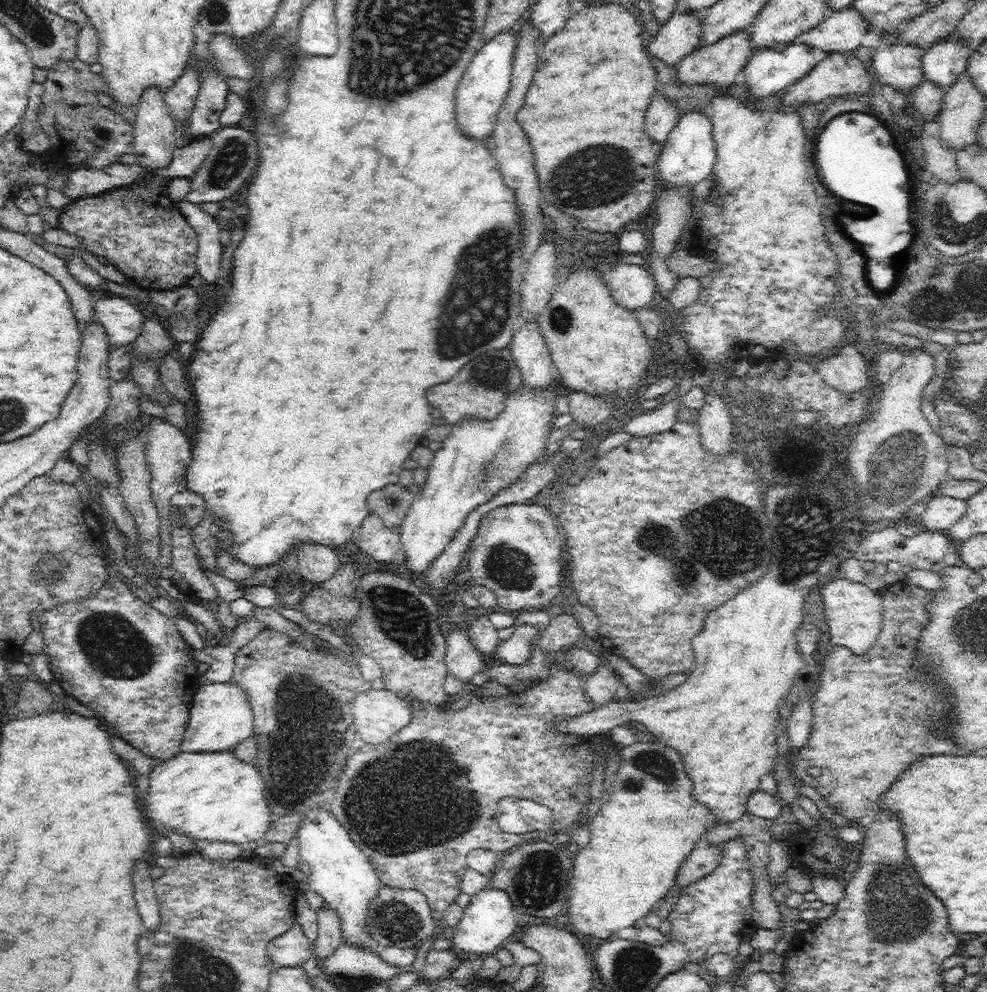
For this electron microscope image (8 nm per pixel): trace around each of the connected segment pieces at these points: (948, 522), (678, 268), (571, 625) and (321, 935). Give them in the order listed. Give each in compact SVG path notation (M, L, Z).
M946 495L931 497L926 503L927 508L922 513L918 526L922 529L945 533L962 518L967 507L967 500Z
M687 249L671 252L670 256L664 258L664 261L668 269L675 272L680 279L693 276L699 280L717 269L717 262L692 255Z
M556 609L552 611L549 624L537 635L538 644L548 654L554 653L565 646L574 646L583 634L578 618Z
M323 904L317 912L318 936L312 942L312 954L328 958L342 944L342 926L338 911Z

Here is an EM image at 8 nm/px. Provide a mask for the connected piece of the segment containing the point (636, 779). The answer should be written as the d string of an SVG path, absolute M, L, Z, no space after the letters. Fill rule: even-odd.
M654 740L654 742L636 742L630 746L621 748L619 755L621 761L609 801L604 802L600 810L598 810L596 815L592 818L592 821L588 823L591 830L591 837L588 844L582 847L579 852L573 856L573 873L569 887L568 912L566 912L566 914L568 914L568 920L572 922L572 928L576 929L576 932L602 939L610 938L625 928L639 927L641 925L641 920L643 920L645 916L656 911L666 894L674 888L674 880L676 880L676 874L678 874L682 862L684 862L686 857L696 848L696 843L700 836L706 832L713 821L711 810L692 798L692 780L686 776L684 764L682 764L680 756L676 754L676 750L672 750L670 746L666 746L662 740ZM640 798L644 798L648 806L640 806Z

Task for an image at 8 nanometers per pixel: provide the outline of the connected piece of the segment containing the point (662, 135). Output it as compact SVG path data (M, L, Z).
M663 96L660 100L652 100L646 114L646 134L654 142L663 145L669 132L678 124L680 116L681 112L671 100L664 99Z

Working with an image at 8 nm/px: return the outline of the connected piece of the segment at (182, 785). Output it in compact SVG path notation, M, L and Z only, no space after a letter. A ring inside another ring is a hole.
M232 750L222 752L181 752L168 760L156 762L149 774L150 790L145 797L142 808L146 812L148 824L152 824L157 833L162 830L175 830L189 836L194 841L209 840L210 842L244 842L262 839L270 826L272 811L265 799L264 777L257 769L256 762L248 764L238 758Z

